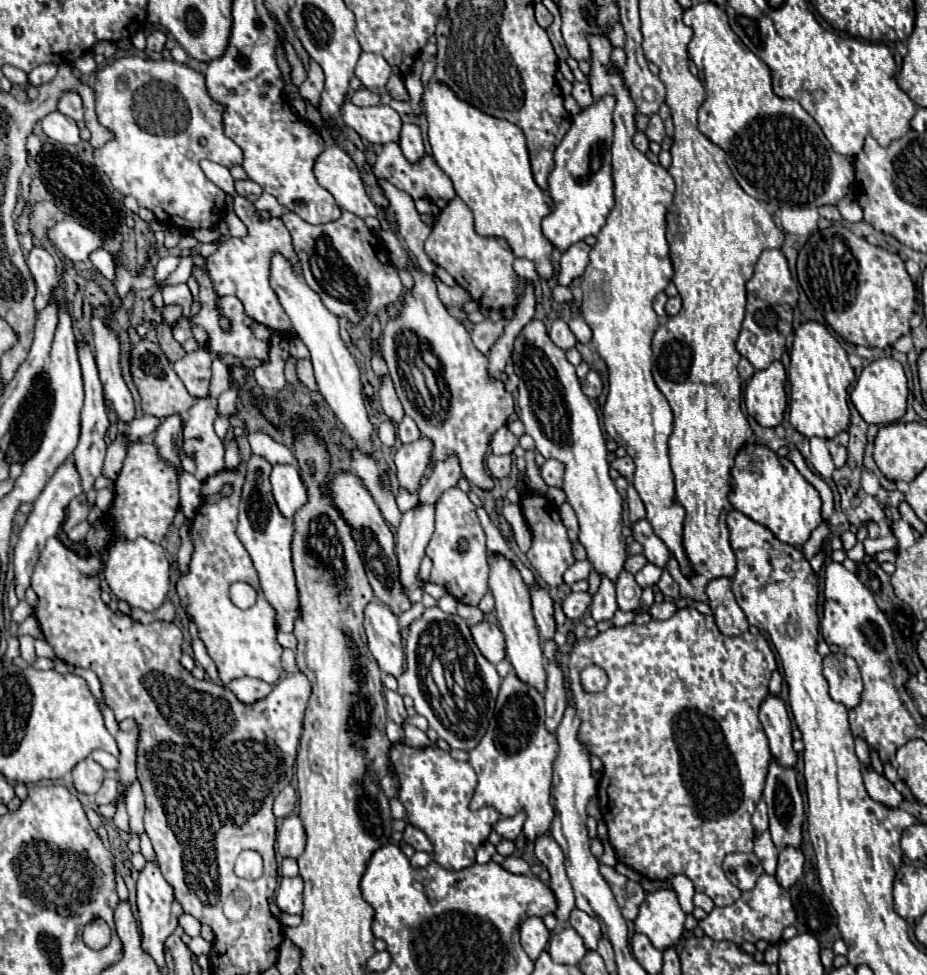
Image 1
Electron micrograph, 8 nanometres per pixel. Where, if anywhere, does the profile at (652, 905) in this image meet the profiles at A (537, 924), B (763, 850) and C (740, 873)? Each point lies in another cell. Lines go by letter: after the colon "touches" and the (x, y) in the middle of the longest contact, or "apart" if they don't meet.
A: apart
B: apart
C: apart

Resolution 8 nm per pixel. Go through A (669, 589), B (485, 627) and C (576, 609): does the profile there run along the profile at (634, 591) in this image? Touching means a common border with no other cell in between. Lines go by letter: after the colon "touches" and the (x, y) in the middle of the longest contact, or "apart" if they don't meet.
A: apart
B: apart
C: apart

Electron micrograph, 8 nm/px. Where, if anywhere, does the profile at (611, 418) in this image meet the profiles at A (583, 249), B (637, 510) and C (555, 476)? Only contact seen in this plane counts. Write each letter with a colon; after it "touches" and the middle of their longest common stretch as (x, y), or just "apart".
A: touches (588, 262)
B: touches (640, 499)
C: apart

